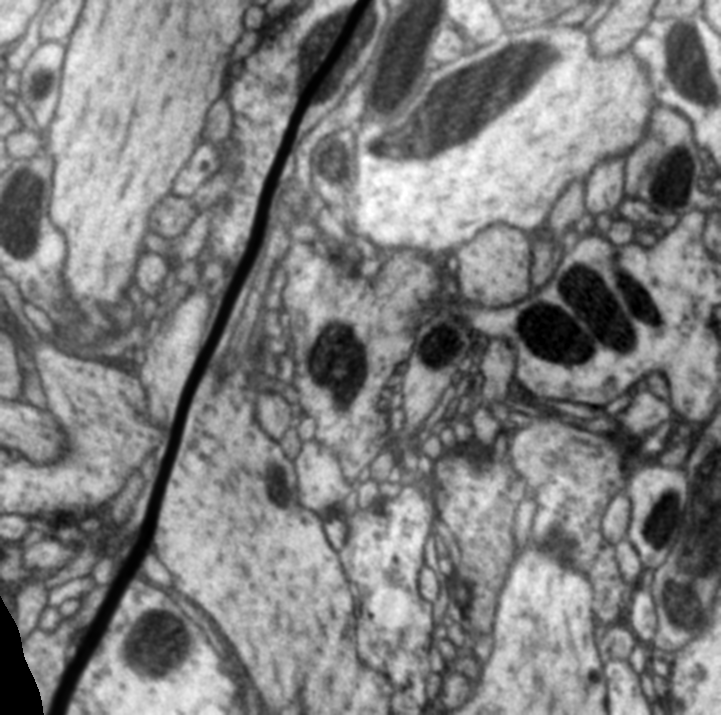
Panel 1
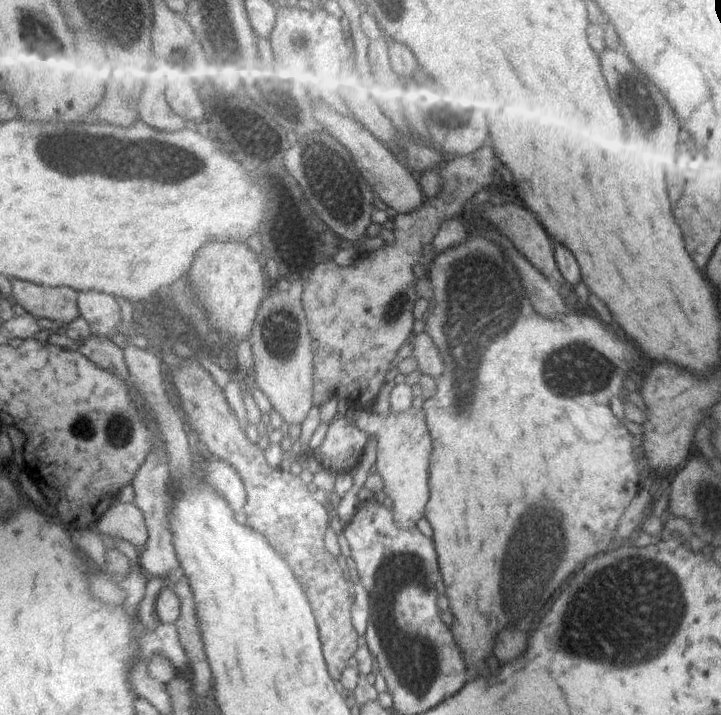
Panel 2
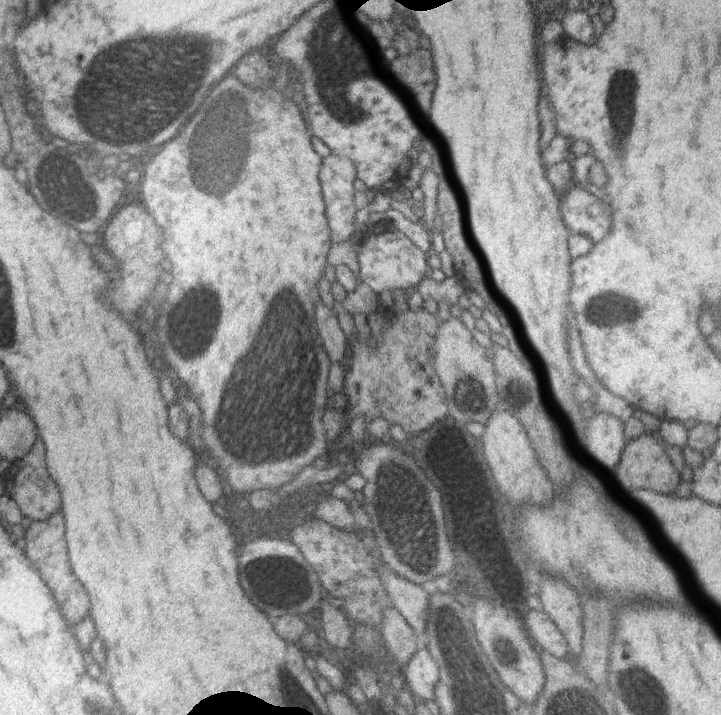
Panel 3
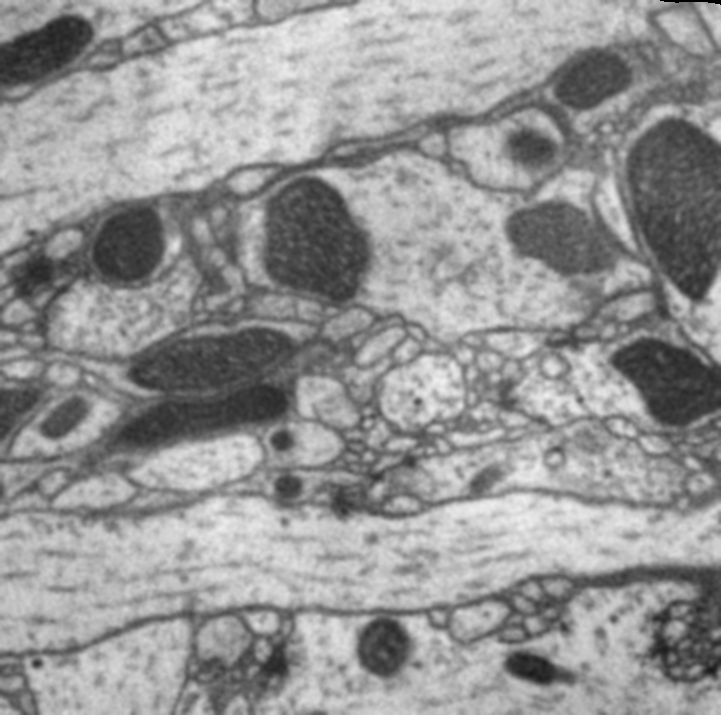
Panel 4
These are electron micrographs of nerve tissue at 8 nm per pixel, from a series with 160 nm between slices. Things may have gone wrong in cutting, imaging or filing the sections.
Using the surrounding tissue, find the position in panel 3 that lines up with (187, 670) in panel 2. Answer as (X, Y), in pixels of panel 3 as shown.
(563, 73)

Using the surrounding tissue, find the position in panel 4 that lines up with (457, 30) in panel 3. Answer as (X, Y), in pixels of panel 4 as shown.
(687, 519)

